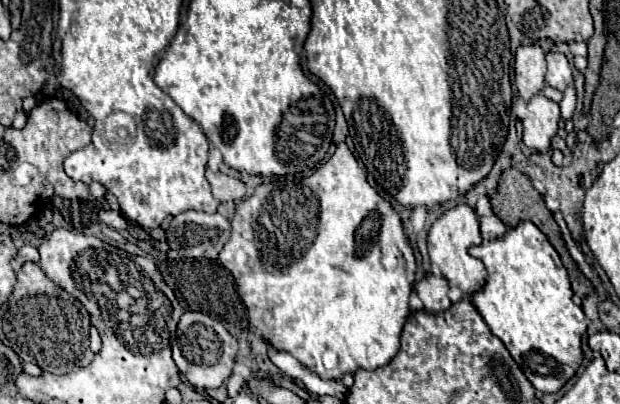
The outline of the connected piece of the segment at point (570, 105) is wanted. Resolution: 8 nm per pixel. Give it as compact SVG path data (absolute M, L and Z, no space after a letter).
M569 84L569 86L567 86L567 90L563 92L563 100L559 102L563 120L569 120L569 118L573 116L573 110L575 110L575 102L577 102L577 92L575 92L575 86L573 86L573 84Z

